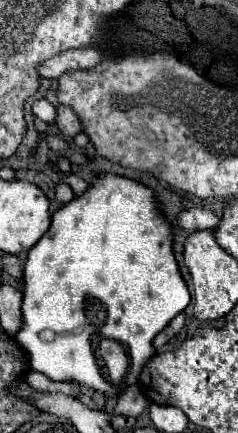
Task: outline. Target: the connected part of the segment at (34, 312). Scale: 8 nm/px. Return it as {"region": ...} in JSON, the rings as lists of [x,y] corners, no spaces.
{"region":[[[100,175],[92,187],[76,197],[74,201],[70,201],[68,205],[60,207],[54,215],[52,215],[52,225],[50,229],[44,233],[44,237],[40,239],[40,243],[36,243],[30,253],[28,253],[28,261],[26,261],[26,267],[24,267],[24,291],[22,291],[22,327],[20,331],[16,333],[16,341],[20,343],[20,347],[24,347],[24,353],[28,355],[28,367],[30,371],[38,371],[42,375],[46,375],[48,379],[52,381],[74,381],[78,385],[84,385],[84,387],[90,387],[94,391],[100,391],[100,393],[106,393],[106,395],[120,395],[120,391],[116,387],[106,387],[106,379],[102,377],[100,369],[94,367],[94,353],[92,353],[92,339],[94,337],[106,337],[106,339],[114,339],[118,341],[120,345],[126,345],[124,349],[128,351],[128,357],[130,357],[130,383],[134,385],[138,381],[138,375],[142,371],[142,367],[146,365],[146,361],[154,355],[154,337],[178,315],[186,309],[186,305],[190,303],[190,293],[188,293],[188,287],[180,275],[180,269],[178,269],[178,263],[174,259],[174,253],[172,253],[172,229],[168,227],[166,219],[162,217],[160,209],[158,209],[158,203],[156,203],[156,197],[152,195],[152,191],[136,181],[130,181],[130,179],[124,179],[120,175]]]}

